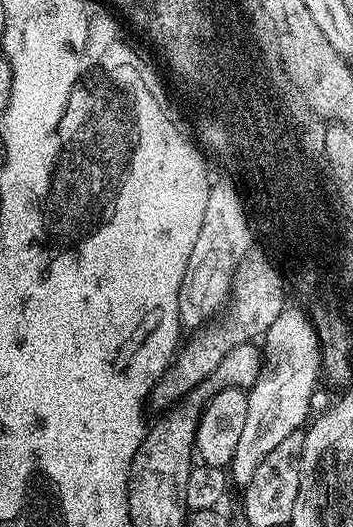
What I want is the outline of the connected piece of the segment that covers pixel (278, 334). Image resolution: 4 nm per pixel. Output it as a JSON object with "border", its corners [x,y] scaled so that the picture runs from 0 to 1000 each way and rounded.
{"border":[[[816,579],[773,613],[779,620],[762,617],[759,624],[768,632],[768,677],[751,685],[745,710],[700,742],[705,786],[694,791],[683,831],[671,835],[671,860],[660,860],[649,888],[657,918],[697,920],[717,913],[728,882],[739,882],[739,875],[751,875],[751,867],[807,837],[807,829],[839,824],[873,801],[884,786],[881,755],[892,750],[892,732],[904,734],[909,727],[901,634],[867,588],[847,579]]]}

